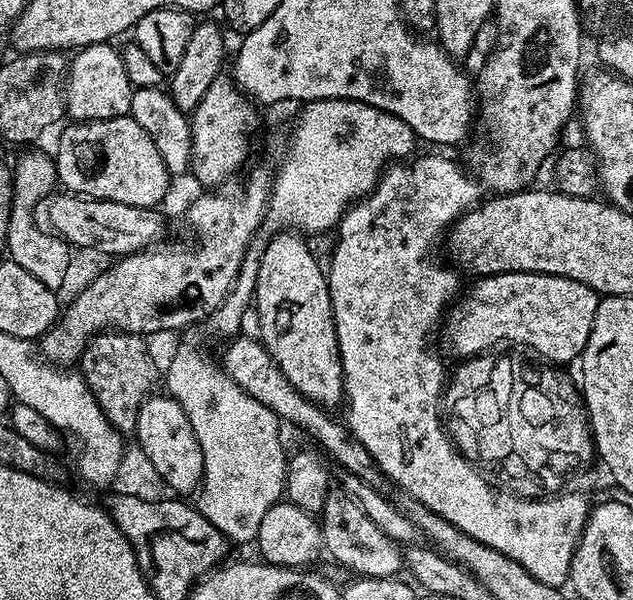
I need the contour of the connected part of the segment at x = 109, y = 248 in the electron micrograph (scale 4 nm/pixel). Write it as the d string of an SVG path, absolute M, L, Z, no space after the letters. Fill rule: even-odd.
M75 194L60 195L53 195L47 201L47 223L51 231L63 236L73 249L93 248L96 252L105 252L106 255L112 256L108 258L119 258L142 252L165 239L164 220L156 208L126 206L122 202L95 200L89 196Z

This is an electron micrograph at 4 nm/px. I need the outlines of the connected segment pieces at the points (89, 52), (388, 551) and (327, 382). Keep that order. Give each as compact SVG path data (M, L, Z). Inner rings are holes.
M111 43L91 44L71 57L64 86L64 102L67 115L72 116L73 121L109 120L128 115L133 86L126 74L123 55L112 47Z
M330 494L326 498L326 506L320 520L320 532L324 536L323 551L328 552L341 564L344 568L356 572L357 577L361 576L387 576L395 577L399 568L402 568L402 548L401 545L395 544L390 538L386 538L386 534L382 534L382 530L378 530L378 526L374 526L374 522L370 522L370 518L366 518L366 510L362 510L362 506L358 506L356 500L343 494Z
M283 230L273 237L266 247L266 254L262 257L258 271L254 299L254 307L261 326L259 341L270 354L270 358L274 358L282 374L286 374L289 382L307 400L321 406L333 406L332 404L341 403L344 400L344 371L332 317L328 278L322 264L320 268L315 254L308 249L308 244L303 239L307 240L295 231Z

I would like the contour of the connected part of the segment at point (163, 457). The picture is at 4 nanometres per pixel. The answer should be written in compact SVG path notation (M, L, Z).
M152 394L138 410L135 443L154 462L155 469L176 494L195 493L203 478L202 447L198 444L185 410L167 394Z

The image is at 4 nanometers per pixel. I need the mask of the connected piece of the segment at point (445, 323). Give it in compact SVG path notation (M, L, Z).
M500 272L496 276L482 276L479 277L475 281L477 284L473 286L472 289L465 291L463 295L459 297L447 309L446 315L442 320L442 332L444 328L444 348L443 351L450 355L456 356L455 358L471 358L474 356L479 356L481 354L491 353L493 350L499 349L496 348L499 344L521 344L524 348L529 348L532 352L537 352L538 355L541 356L539 359L541 361L547 362L552 366L568 366L564 364L568 364L575 361L579 358L584 352L584 347L586 346L586 342L590 338L590 330L594 326L594 314L598 310L598 306L600 305L601 297L594 291L590 286L586 286L582 282L578 282L577 280L571 280L570 278L566 278L565 276L547 276L546 274L542 274L541 272Z

